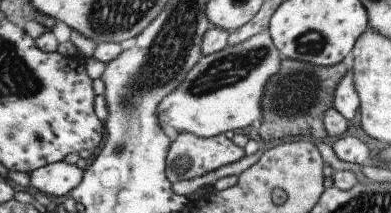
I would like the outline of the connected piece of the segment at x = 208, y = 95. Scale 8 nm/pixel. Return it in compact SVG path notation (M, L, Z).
M267 30L240 44L227 44L222 50L201 56L178 86L158 101L156 118L160 126L172 128L177 134L190 132L198 138L210 138L257 125L262 118L260 98L264 84L278 72L281 58Z

